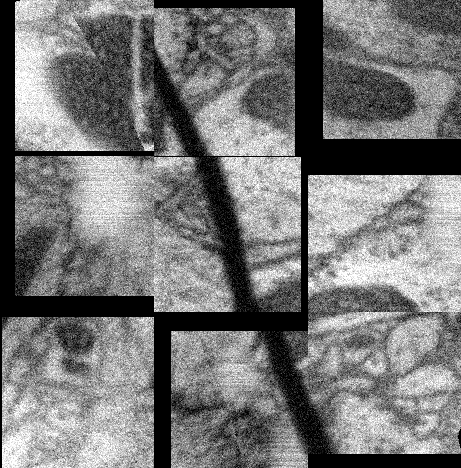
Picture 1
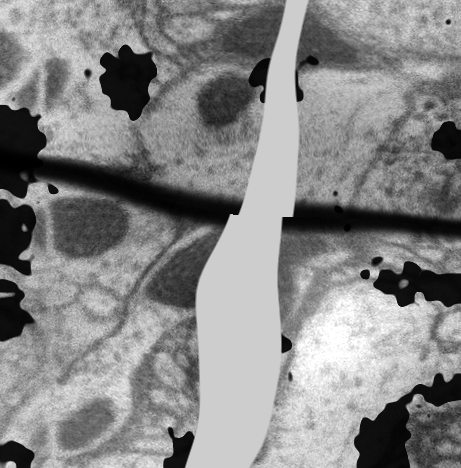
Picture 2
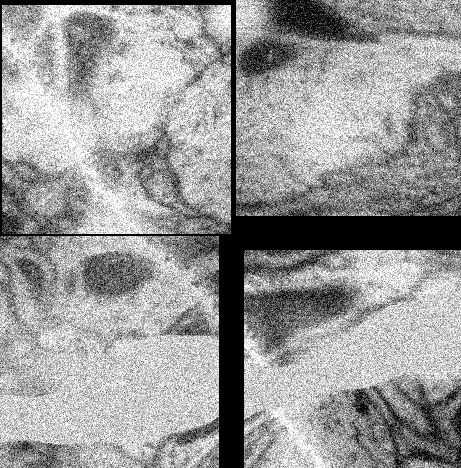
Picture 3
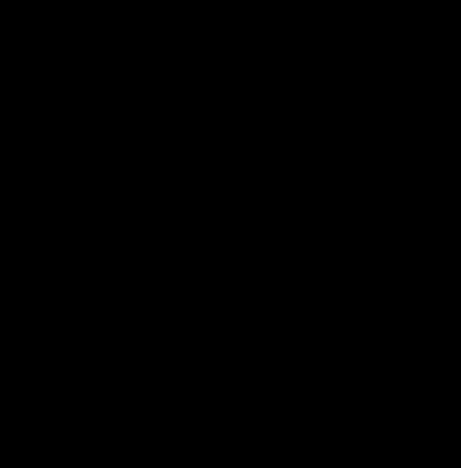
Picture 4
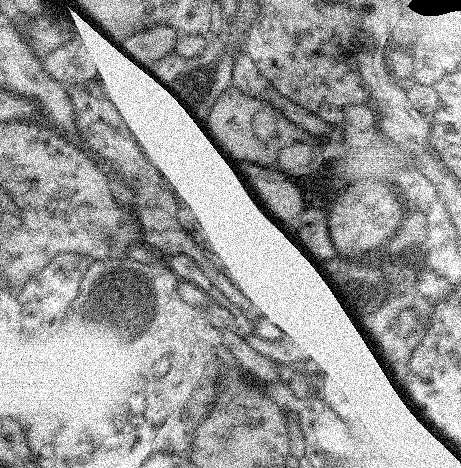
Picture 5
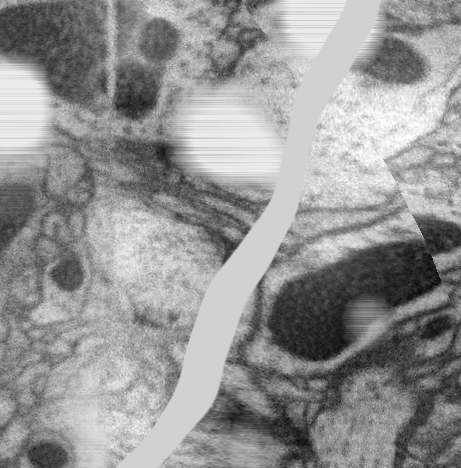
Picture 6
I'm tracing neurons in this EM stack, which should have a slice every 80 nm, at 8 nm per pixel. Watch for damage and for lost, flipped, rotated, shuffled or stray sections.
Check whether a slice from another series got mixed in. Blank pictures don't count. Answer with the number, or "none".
5

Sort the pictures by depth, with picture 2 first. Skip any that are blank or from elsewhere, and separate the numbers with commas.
2, 3, 6, 1

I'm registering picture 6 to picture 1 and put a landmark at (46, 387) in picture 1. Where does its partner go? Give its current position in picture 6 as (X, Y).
(40, 329)

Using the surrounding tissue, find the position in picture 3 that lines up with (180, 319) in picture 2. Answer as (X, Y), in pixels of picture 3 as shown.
(249, 427)

